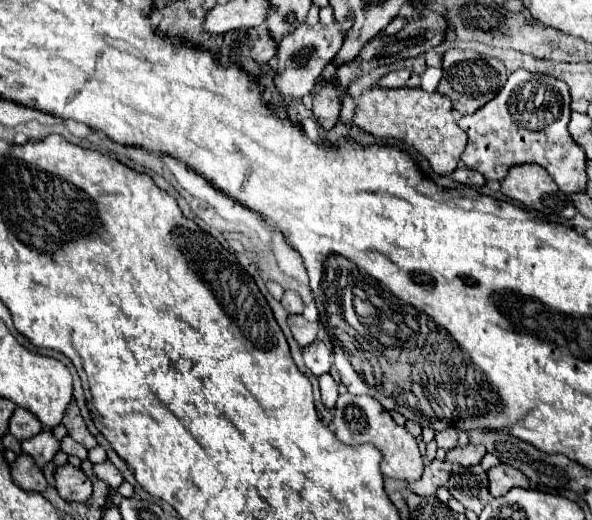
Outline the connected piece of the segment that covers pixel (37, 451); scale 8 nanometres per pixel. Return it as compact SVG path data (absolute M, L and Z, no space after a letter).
M40 431L36 437L22 441L22 453L30 455L34 463L38 463L38 467L44 467L48 461L52 461L58 449L60 443L54 439L50 431Z

